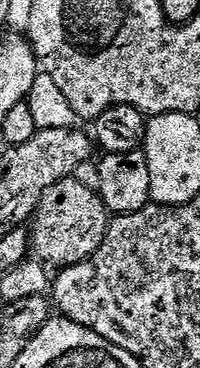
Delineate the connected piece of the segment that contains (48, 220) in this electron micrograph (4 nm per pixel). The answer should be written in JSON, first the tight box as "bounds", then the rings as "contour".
{"bounds":[30,176,110,268],"contour":[[[76,176],[63,179],[45,191],[30,222],[31,253],[37,254],[42,260],[41,263],[47,264],[46,262],[49,262],[50,265],[56,266],[55,268],[76,266],[80,262],[85,262],[91,254],[98,252],[108,231],[110,215],[104,206],[104,201],[101,200],[99,193],[93,187],[91,190],[86,183],[79,182],[78,179],[79,177]]]}

